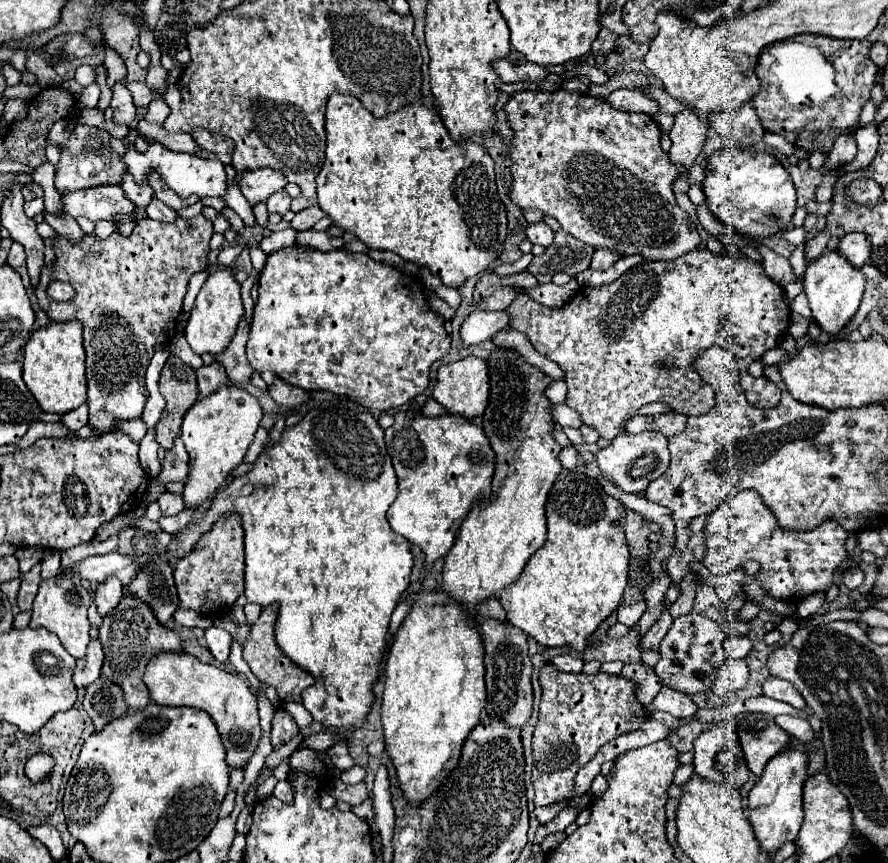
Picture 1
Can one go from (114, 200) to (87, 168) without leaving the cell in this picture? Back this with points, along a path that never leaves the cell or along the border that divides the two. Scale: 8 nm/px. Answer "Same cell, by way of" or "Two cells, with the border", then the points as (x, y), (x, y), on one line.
Two cells, with the border (60, 193), (65, 191), (75, 192), (86, 188), (103, 186), (104, 184), (120, 185)

